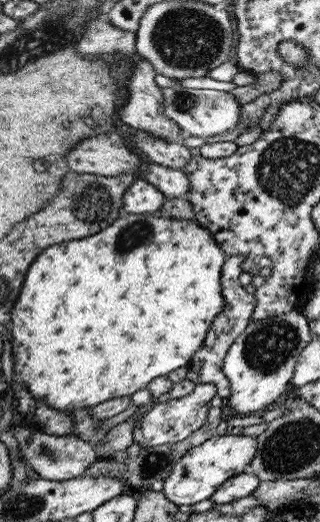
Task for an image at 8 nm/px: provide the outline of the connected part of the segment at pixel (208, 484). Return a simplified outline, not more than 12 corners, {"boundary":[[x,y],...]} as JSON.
{"boundary":[[217,435],[174,464],[163,494],[177,505],[207,500],[244,472],[256,436]]}

